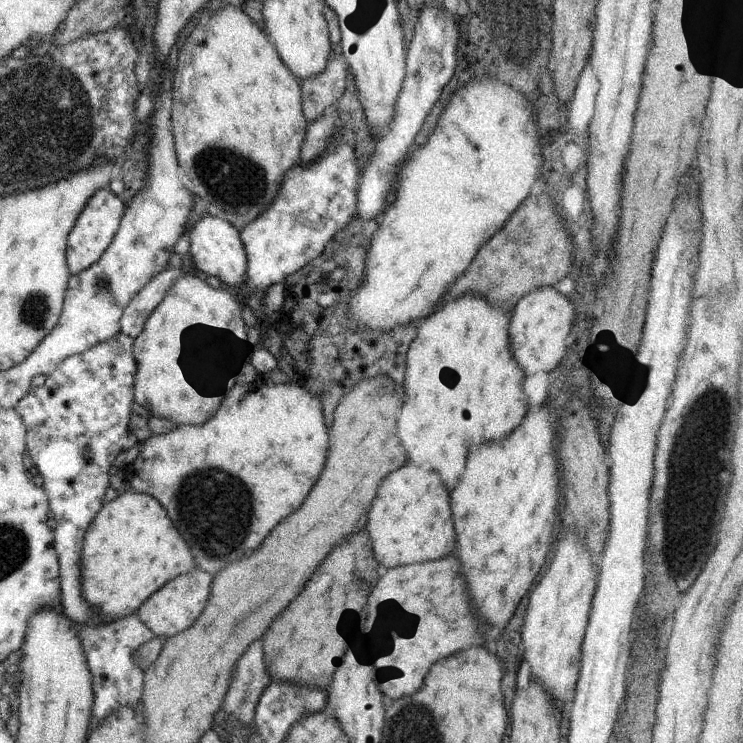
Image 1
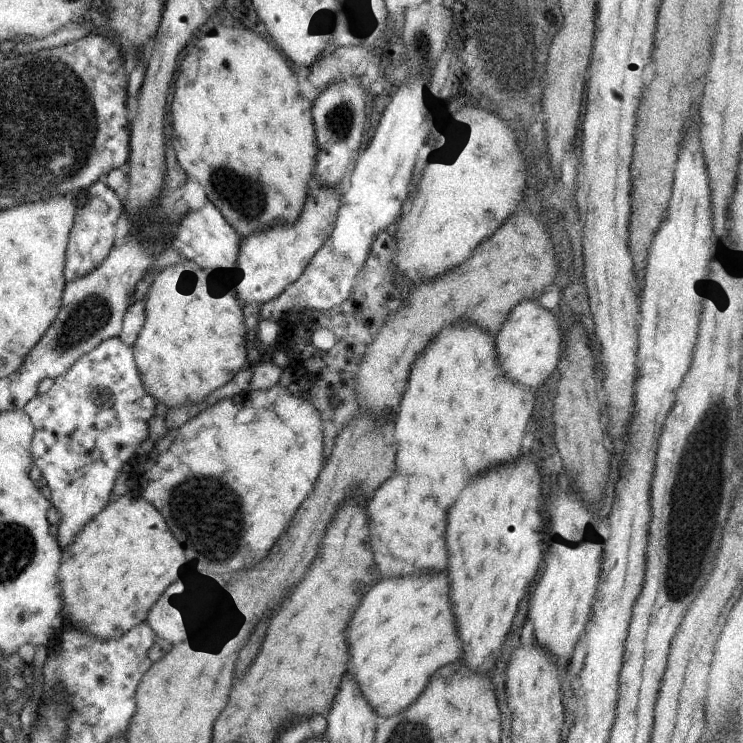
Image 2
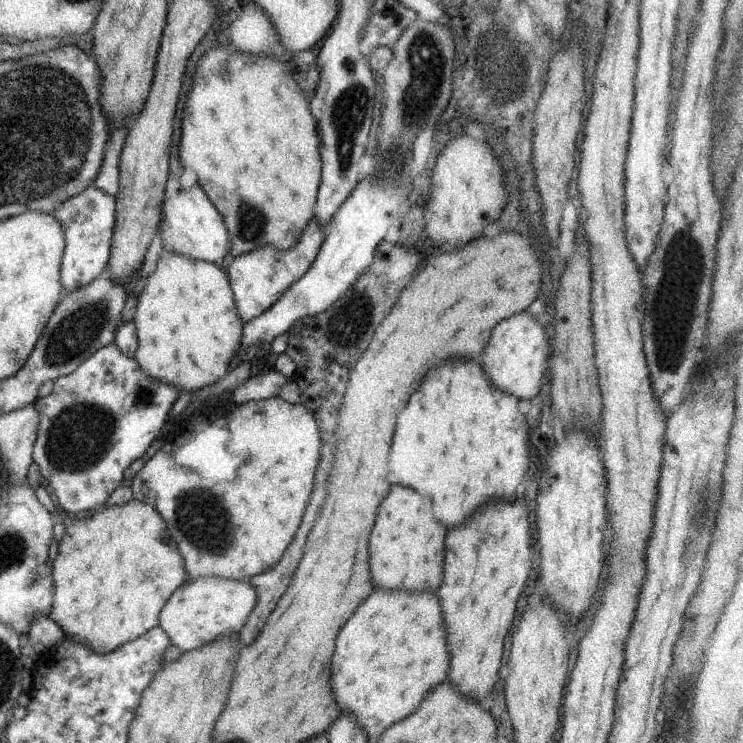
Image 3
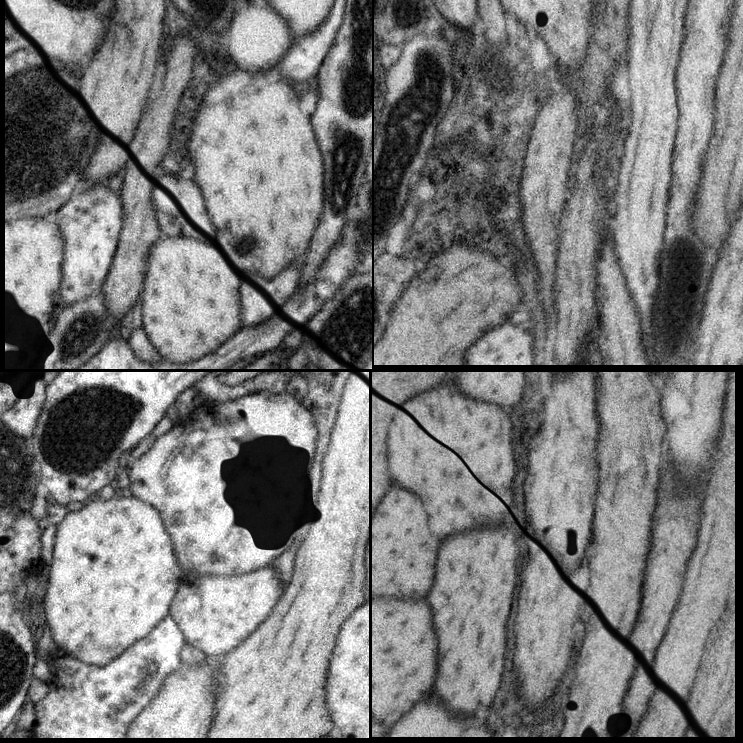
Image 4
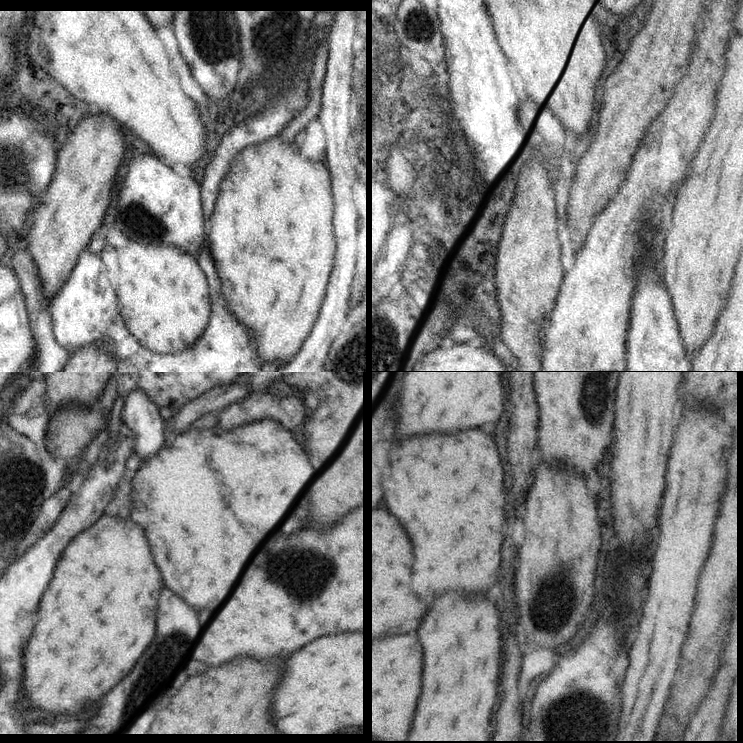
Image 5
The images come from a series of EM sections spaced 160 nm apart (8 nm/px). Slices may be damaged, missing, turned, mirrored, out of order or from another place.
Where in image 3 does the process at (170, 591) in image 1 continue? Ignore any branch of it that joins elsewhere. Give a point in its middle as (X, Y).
(201, 609)

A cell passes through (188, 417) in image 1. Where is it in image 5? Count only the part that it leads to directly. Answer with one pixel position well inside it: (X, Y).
(164, 298)

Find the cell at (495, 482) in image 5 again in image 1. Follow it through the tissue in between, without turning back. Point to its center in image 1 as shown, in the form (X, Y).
(463, 388)

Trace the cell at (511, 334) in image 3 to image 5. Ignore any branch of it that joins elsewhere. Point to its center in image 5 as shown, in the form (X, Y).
(445, 389)

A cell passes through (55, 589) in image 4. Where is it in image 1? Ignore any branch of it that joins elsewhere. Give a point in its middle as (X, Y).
(130, 548)

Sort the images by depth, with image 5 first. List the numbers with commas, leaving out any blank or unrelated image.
5, 4, 3, 2, 1

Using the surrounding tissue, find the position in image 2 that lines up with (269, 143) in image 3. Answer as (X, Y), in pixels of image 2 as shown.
(269, 143)

